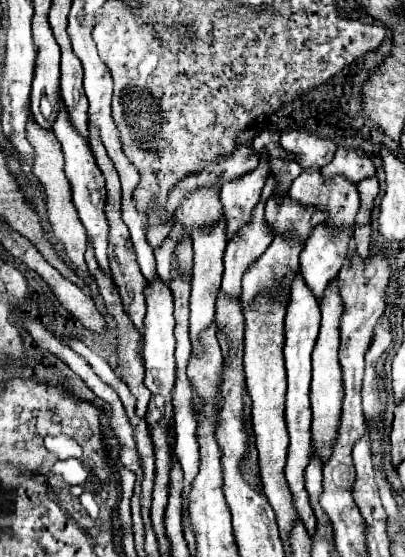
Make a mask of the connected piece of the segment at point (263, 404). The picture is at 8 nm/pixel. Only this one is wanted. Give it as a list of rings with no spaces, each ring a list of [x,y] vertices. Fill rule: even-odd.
[[[282,295],[278,303],[270,303],[270,299],[258,299],[250,311],[244,311],[246,317],[246,337],[244,337],[244,373],[246,373],[246,389],[252,397],[252,425],[258,447],[260,461],[260,479],[264,487],[264,495],[268,497],[280,527],[280,537],[286,541],[286,531],[290,531],[290,523],[294,523],[294,503],[284,479],[286,451],[288,451],[288,431],[284,419],[284,395],[286,395],[286,369],[282,355],[282,319],[286,315],[286,303],[290,295]]]

